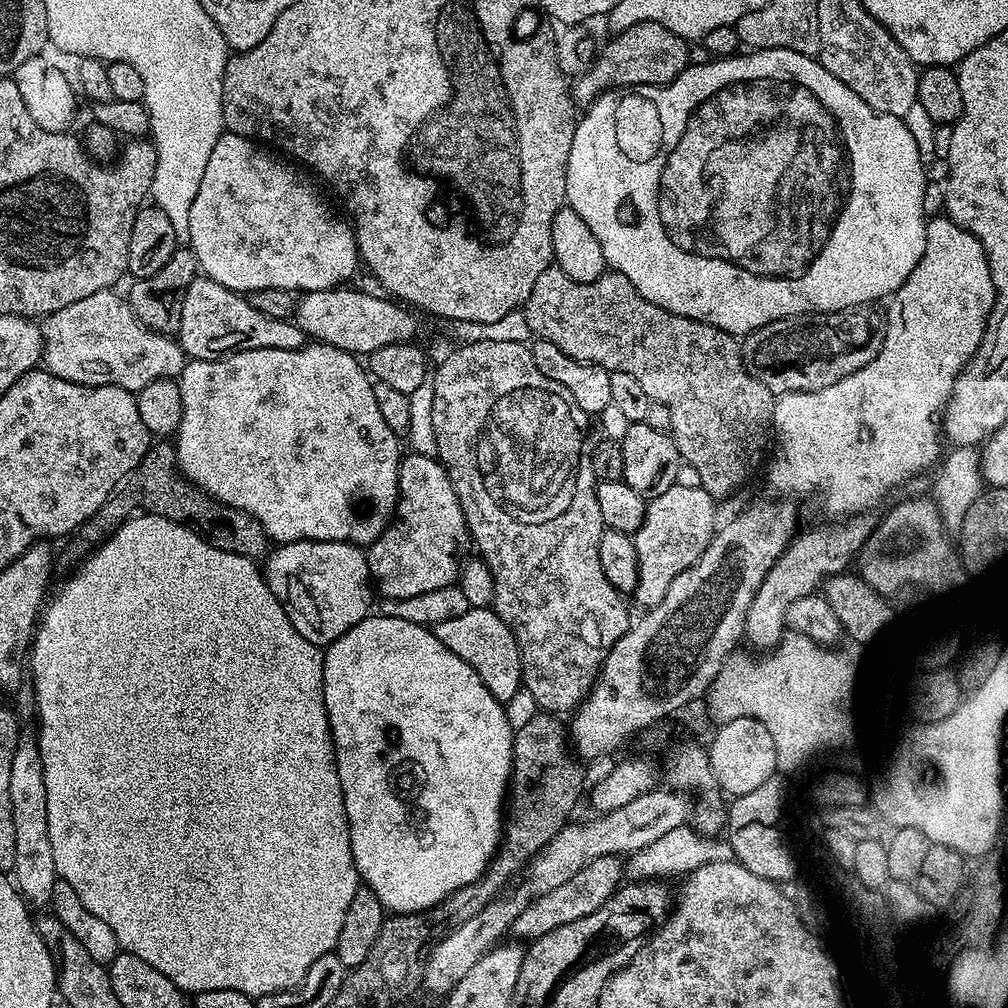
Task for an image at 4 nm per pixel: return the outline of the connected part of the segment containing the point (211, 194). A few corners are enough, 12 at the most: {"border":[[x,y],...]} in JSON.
{"border":[[249,137],[214,142],[186,237],[241,294],[351,281],[351,223]]}

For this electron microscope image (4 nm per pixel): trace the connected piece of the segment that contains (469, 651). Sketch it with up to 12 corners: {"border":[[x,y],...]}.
{"border":[[491,607],[434,625],[501,702],[522,688],[520,651]]}

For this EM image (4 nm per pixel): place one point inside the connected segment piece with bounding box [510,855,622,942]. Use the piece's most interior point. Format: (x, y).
(588, 890)

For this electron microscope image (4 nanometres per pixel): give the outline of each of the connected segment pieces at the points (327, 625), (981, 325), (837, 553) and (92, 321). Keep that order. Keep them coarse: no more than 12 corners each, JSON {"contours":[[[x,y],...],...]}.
{"contours":[[[346,540],[273,547],[265,582],[306,642],[369,615],[368,557]],[[947,215],[871,362],[775,397],[768,484],[840,518],[924,460],[996,304]],[[862,517],[801,531],[774,561],[743,635],[775,645],[790,602],[847,569]],[[112,290],[43,317],[43,367],[133,394],[179,377],[172,336]]]}

